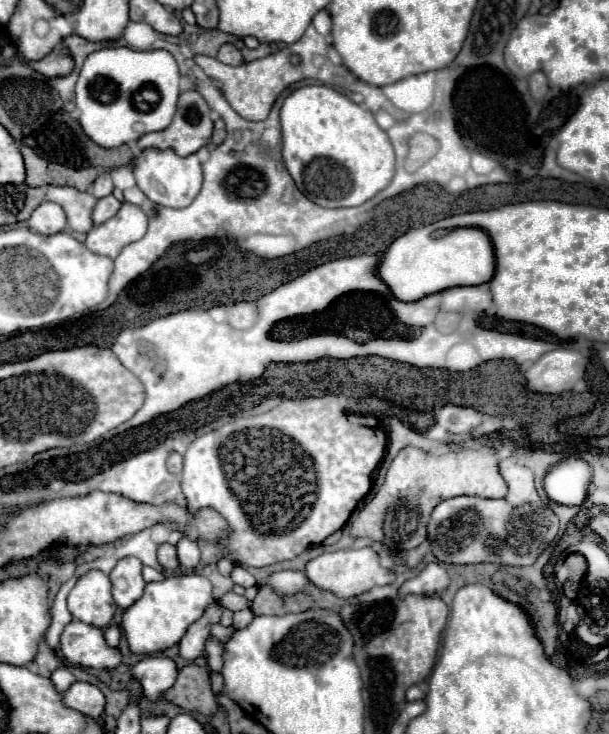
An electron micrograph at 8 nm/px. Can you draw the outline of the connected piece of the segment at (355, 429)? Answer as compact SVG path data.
M305 396L305 398L299 398L299 400L283 398L269 412L255 414L255 416L233 418L233 420L225 422L223 426L219 426L217 430L211 430L207 434L195 438L189 444L187 452L185 452L185 464L183 464L183 472L181 472L181 486L183 486L183 494L187 498L187 508L191 512L197 512L199 508L213 508L229 522L229 536L225 536L221 544L223 544L223 548L227 550L227 556L233 562L241 562L241 564L247 562L251 566L269 566L269 564L283 562L287 558L299 556L309 546L321 544L327 536L331 536L333 532L337 532L345 526L345 522L349 520L349 516L355 510L357 502L371 490L371 476L377 470L377 466L379 466L379 462L385 454L385 446L387 446L387 434L385 434L381 422L375 416L341 412L341 408L339 408L339 404L333 396L319 396L319 398Z

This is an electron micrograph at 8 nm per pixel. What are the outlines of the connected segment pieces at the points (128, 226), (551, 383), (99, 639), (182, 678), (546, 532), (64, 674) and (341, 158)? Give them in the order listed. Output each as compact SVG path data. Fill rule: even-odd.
M123 202L117 216L113 216L109 222L95 226L85 240L85 246L95 252L109 258L115 258L123 246L143 238L147 232L147 216L137 204Z
M555 348L543 354L535 364L525 370L531 390L541 394L561 394L573 390L585 376L591 358L579 350Z
M71 620L61 634L61 652L71 664L97 670L115 670L121 664L121 650L105 642L103 630L81 620Z
M197 664L181 668L177 682L165 690L163 698L187 712L201 712L205 716L213 716L219 710L217 696L211 690L211 672Z
M511 458L501 462L501 474L509 484L503 500L485 500L479 496L459 496L443 500L431 514L429 540L439 562L447 564L477 564L497 562L511 566L529 566L551 544L559 530L559 518L547 508L535 486L533 472Z
M57 668L53 674L51 674L51 680L57 688L57 692L65 692L73 682L75 682L75 676L71 676L71 672L67 668Z
M303 86L297 88L291 96L287 96L281 106L281 126L285 166L293 176L297 188L319 206L361 206L363 202L379 194L393 178L395 152L387 132L383 132L375 124L373 114L365 110L365 106L355 104L353 100L329 86Z

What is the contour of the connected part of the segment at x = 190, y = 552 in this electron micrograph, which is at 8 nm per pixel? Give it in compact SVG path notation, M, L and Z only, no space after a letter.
M183 536L179 540L179 544L177 544L177 558L179 558L183 568L193 570L199 564L199 560L201 560L201 552L199 552L197 542L193 542L187 536Z

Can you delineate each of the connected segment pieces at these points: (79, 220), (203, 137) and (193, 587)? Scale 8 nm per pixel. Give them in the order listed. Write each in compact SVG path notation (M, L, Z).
M47 186L47 200L57 202L67 214L67 226L73 232L89 232L93 228L91 212L97 198L89 192L75 190L71 186Z
M189 90L189 92L183 92L179 96L179 104L177 104L177 112L175 112L173 122L165 130L141 136L137 144L139 144L141 150L145 150L149 146L151 148L159 148L159 150L173 148L179 156L187 156L187 154L197 152L199 148L207 146L209 138L211 138L211 132L213 132L213 114L211 114L211 108L207 106L207 102L203 100L203 96L199 92Z
M199 574L169 576L161 582L149 582L143 596L123 614L121 628L127 636L129 648L135 654L153 654L175 646L183 638L185 630L203 616L209 604L213 604L213 600L211 582Z

